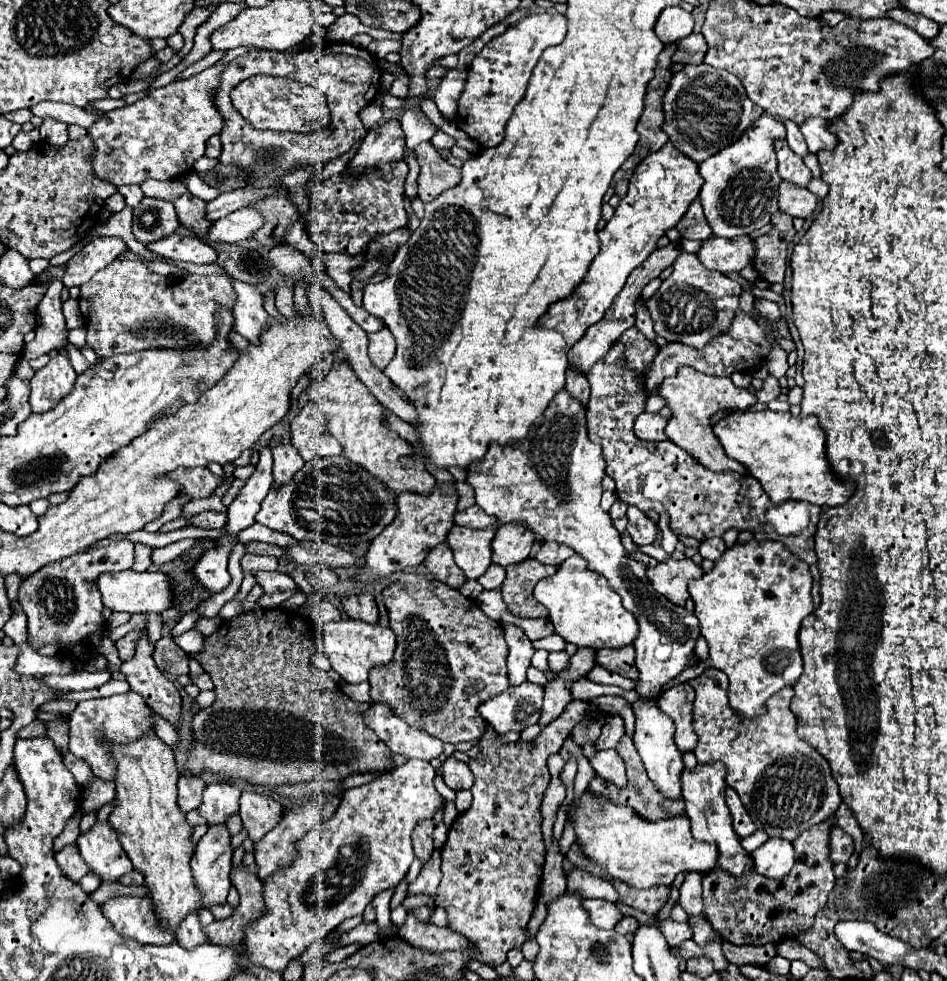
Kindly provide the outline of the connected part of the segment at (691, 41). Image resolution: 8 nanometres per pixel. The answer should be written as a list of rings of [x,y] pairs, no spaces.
[[[692,33],[690,37],[686,37],[678,43],[678,49],[676,49],[672,61],[680,63],[680,65],[686,65],[686,63],[698,65],[698,63],[702,63],[704,55],[706,55],[706,39],[700,33]]]

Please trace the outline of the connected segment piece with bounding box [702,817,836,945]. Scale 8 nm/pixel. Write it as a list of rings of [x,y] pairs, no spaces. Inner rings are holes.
[[[830,817],[808,831],[802,831],[794,841],[794,867],[782,879],[768,879],[754,871],[732,877],[716,867],[704,875],[704,917],[720,933],[724,941],[736,945],[762,945],[766,941],[790,939],[814,923],[814,913],[826,905],[828,893],[834,887],[834,871],[830,859],[830,829],[836,817]]]

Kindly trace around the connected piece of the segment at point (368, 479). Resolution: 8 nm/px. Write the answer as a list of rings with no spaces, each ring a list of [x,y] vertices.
[[[344,455],[306,461],[290,483],[274,483],[256,513],[256,523],[288,533],[298,541],[322,541],[330,545],[354,545],[372,541],[398,513],[396,495],[374,475]]]

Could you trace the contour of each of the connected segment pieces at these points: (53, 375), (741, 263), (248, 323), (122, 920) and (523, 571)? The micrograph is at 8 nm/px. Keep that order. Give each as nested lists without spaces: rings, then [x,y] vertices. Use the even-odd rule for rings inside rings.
[[[64,353],[52,355],[48,365],[38,369],[30,381],[30,405],[34,413],[52,409],[62,397],[66,397],[76,381],[76,373],[70,359]]]
[[[748,235],[736,239],[710,237],[702,241],[702,247],[696,255],[706,269],[720,273],[740,271],[754,261],[754,241]]]
[[[232,279],[232,285],[234,285],[234,291],[238,295],[238,301],[232,309],[234,331],[250,341],[258,341],[260,333],[268,325],[268,313],[262,307],[264,297],[252,285],[246,285],[246,283],[234,281],[234,279]]]
[[[114,897],[102,905],[102,913],[124,937],[152,945],[174,943],[174,935],[158,925],[152,907],[148,897]]]
[[[526,559],[522,565],[509,565],[505,568],[506,577],[502,583],[502,597],[508,605],[510,613],[518,617],[548,617],[548,611],[544,605],[540,605],[532,591],[538,581],[552,576],[556,567],[544,565],[536,559]]]

